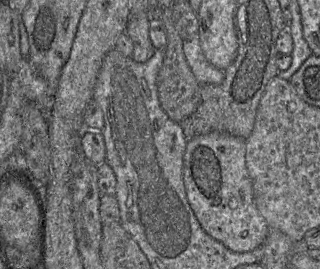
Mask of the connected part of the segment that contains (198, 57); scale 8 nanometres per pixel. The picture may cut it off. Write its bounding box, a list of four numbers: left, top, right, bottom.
[183,37,224,84]

